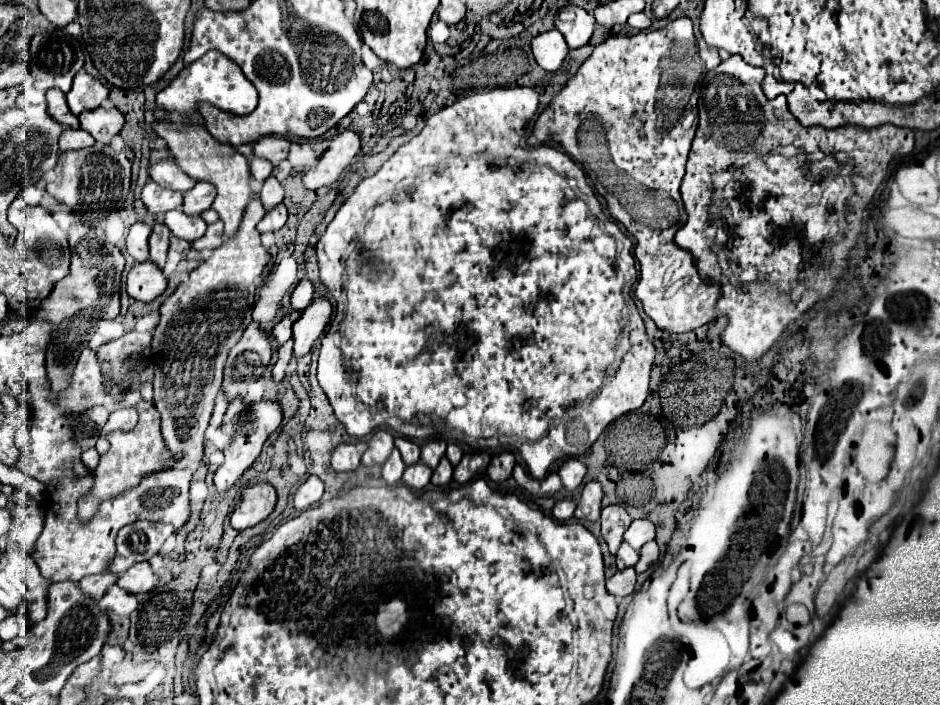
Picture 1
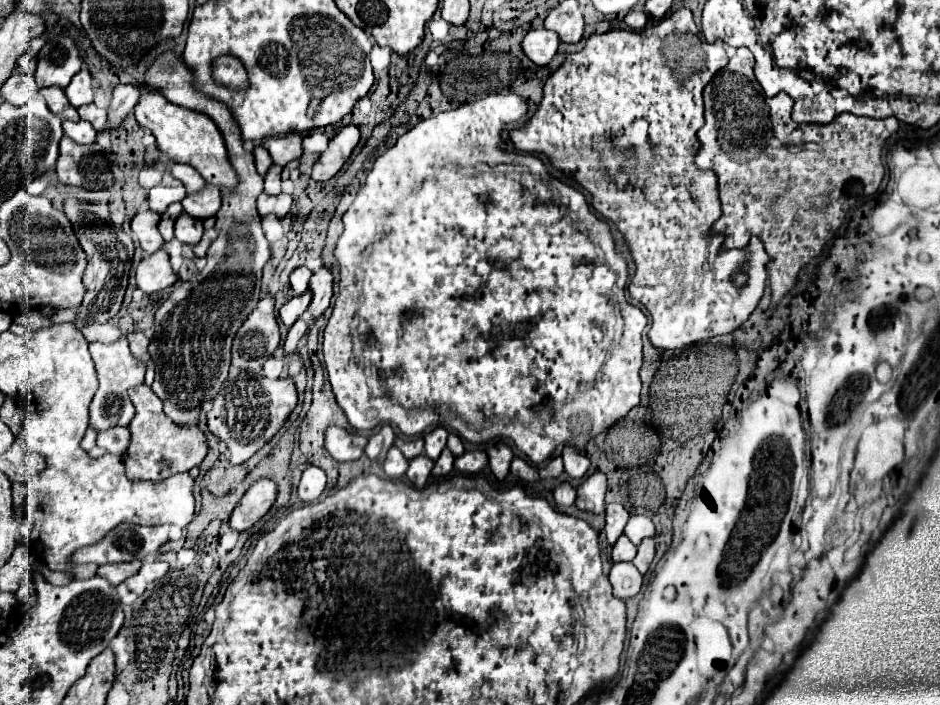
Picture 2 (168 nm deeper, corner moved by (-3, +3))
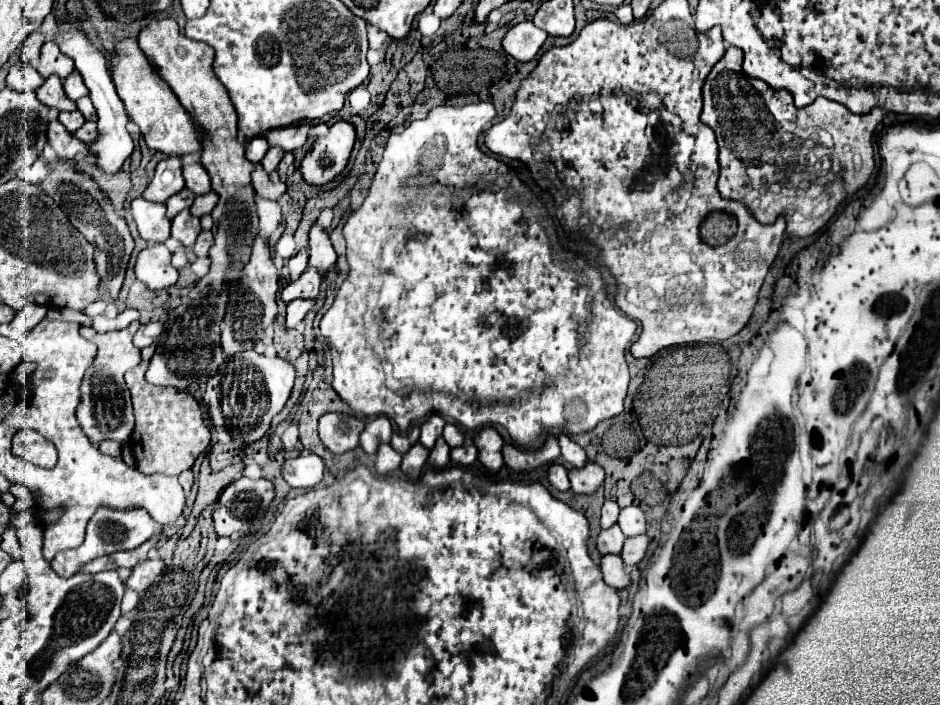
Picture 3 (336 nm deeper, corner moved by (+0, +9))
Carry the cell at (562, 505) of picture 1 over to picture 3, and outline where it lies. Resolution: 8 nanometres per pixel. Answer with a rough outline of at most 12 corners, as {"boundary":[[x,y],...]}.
{"boundary":[[551,465],[547,473],[549,483],[559,491],[569,491],[567,469]]}

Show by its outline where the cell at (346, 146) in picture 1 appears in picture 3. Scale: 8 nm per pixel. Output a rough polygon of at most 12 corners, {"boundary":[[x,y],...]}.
{"boundary":[[335,123],[301,159],[303,179],[325,185],[347,165],[355,127]]}

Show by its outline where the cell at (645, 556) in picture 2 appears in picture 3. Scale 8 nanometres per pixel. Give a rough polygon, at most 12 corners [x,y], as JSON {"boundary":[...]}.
{"boundary":[[647,535],[625,539],[621,551],[627,567],[645,557]]}

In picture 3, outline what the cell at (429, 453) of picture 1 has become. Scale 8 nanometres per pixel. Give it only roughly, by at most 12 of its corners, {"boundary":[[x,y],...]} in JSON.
{"boundary":[[431,415],[421,425],[419,443],[431,449],[443,433],[441,415]]}

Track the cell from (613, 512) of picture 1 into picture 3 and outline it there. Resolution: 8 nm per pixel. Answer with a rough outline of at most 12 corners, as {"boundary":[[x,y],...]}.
{"boundary":[[611,499],[601,509],[601,529],[617,523],[619,505]]}

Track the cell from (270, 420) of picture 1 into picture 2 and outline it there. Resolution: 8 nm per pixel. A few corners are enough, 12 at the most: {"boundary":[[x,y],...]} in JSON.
{"boundary":[[242,371],[208,413],[240,465],[296,407],[292,379]]}

